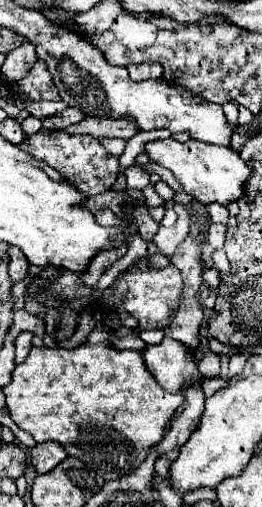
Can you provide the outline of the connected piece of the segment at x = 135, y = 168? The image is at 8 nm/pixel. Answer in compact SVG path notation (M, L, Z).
M131 165L125 169L125 179L127 179L127 189L143 189L149 183L149 173L143 171L139 165Z

